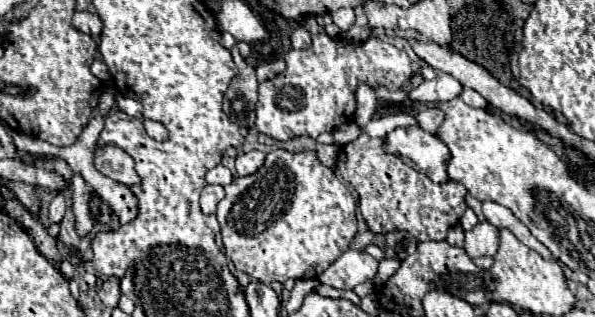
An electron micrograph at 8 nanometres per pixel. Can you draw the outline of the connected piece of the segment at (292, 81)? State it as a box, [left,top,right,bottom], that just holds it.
[253,34,419,140]

